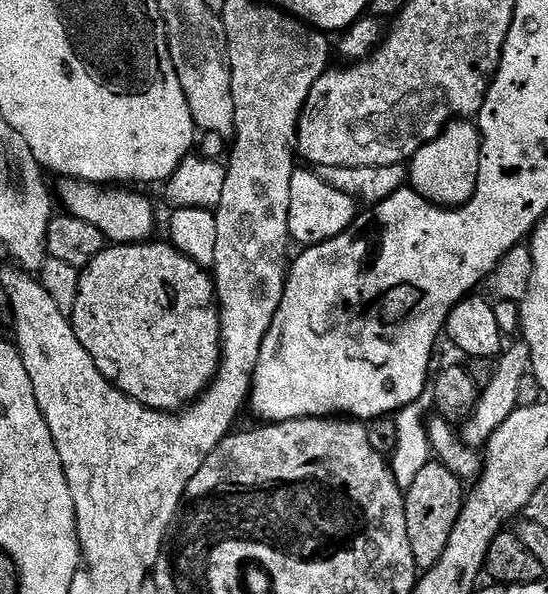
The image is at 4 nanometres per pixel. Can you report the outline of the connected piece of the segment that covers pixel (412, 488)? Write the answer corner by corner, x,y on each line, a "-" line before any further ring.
431,460
404,491
407,540
411,540
411,552
415,555
418,571
435,568
439,556
443,556
443,548
447,548
447,540
451,540
451,528
455,528
455,520
459,520
461,505
467,497
461,486
462,479
456,478
442,462

